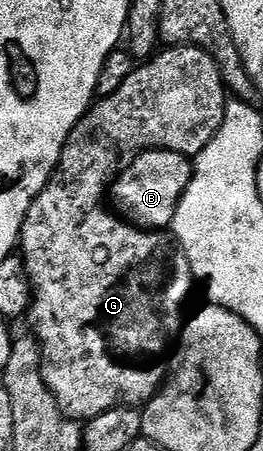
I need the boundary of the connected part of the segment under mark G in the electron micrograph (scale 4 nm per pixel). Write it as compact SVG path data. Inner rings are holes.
M168 46L163 50L157 51L151 58L143 61L139 66L133 67L130 78L126 78L126 82L122 82L122 86L118 86L118 90L114 90L114 94L97 99L89 108L88 113L77 122L72 133L68 135L68 144L62 150L60 161L56 163L56 169L53 170L52 177L48 179L45 188L34 198L34 202L24 219L24 224L20 227L18 252L24 255L22 272L30 289L30 303L26 313L26 321L28 320L29 326L32 327L33 333L31 332L31 335L40 348L42 382L48 387L62 414L77 422L93 420L121 406L143 406L160 391L162 381L166 376L164 355L167 354L168 347L170 347L170 352L174 341L182 331L182 325L186 320L184 303L187 302L192 288L194 289L192 271L187 266L172 268L172 248L174 252L174 244L163 231L138 228L135 224L119 218L117 215L113 214L111 216L100 205L103 200L106 200L106 191L109 189L110 181L117 171L116 163L120 160L120 152L139 154L141 152L163 150L194 158L207 146L210 138L214 138L214 134L218 134L218 126L222 126L226 89L224 80L220 77L220 67L217 66L216 60L210 53L191 46Z

